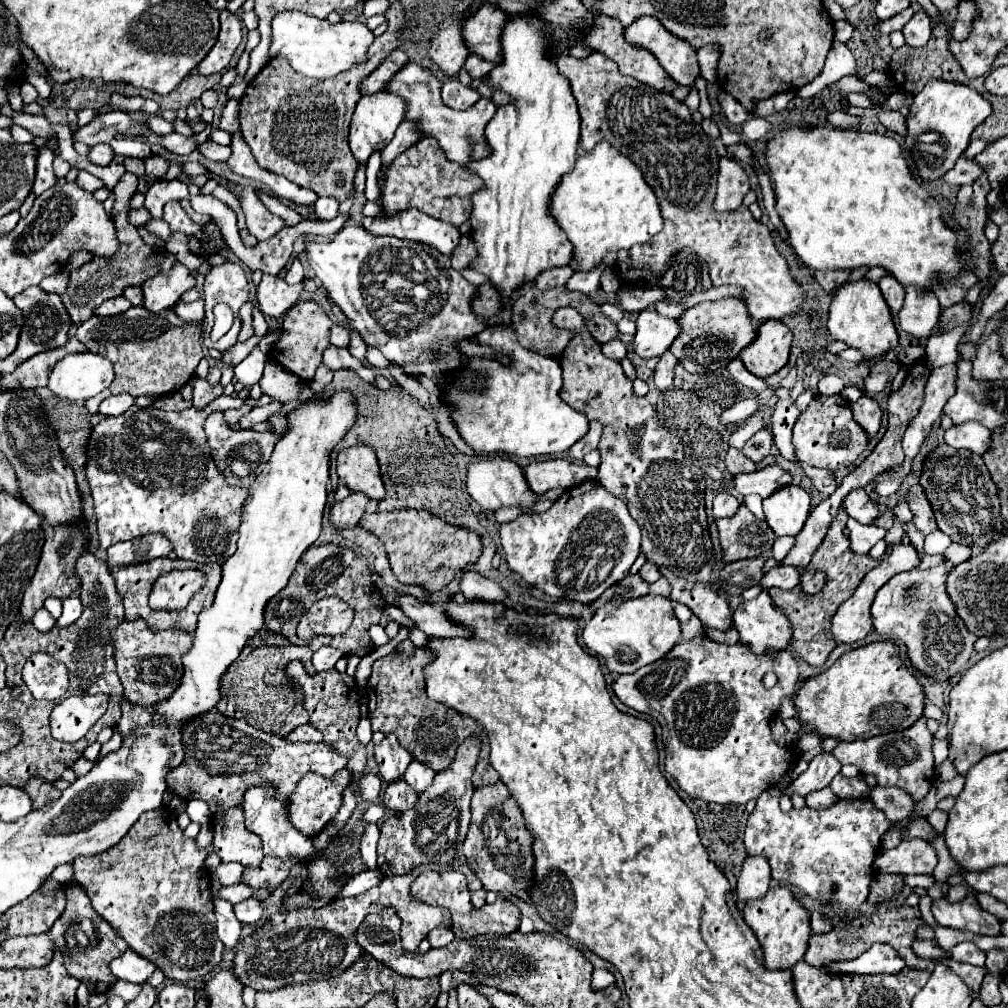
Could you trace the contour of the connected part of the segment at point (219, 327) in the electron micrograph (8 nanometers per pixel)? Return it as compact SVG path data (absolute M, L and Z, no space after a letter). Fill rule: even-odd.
M217 304L213 309L214 325L210 333L213 341L219 340L232 326L234 315L231 309L223 304Z

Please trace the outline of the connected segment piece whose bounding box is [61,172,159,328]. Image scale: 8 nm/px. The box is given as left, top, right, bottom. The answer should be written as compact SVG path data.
M125 172L123 178L119 180L119 184L113 188L115 194L115 202L113 202L113 222L115 222L115 234L119 240L119 248L115 252L115 256L93 256L91 262L83 264L81 268L71 272L69 278L69 286L65 290L65 294L61 294L61 300L69 312L71 318L71 328L77 328L79 324L83 324L85 320L89 320L95 314L95 308L109 298L121 296L125 288L129 286L141 286L147 278L155 276L159 272L159 264L157 264L157 250L147 246L137 228L133 224L129 224L129 198L133 196L133 192L137 190L139 178L131 172Z

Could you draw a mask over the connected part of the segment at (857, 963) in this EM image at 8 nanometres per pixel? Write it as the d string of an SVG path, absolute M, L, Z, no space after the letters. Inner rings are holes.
M873 944L863 956L847 962L825 964L829 972L837 974L887 974L905 968L905 960L889 944Z

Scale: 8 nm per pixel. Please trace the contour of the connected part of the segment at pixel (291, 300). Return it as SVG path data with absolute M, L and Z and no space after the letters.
M265 274L261 284L257 286L259 308L263 314L267 314L271 318L279 318L297 302L302 290L302 283L289 285L277 276Z

